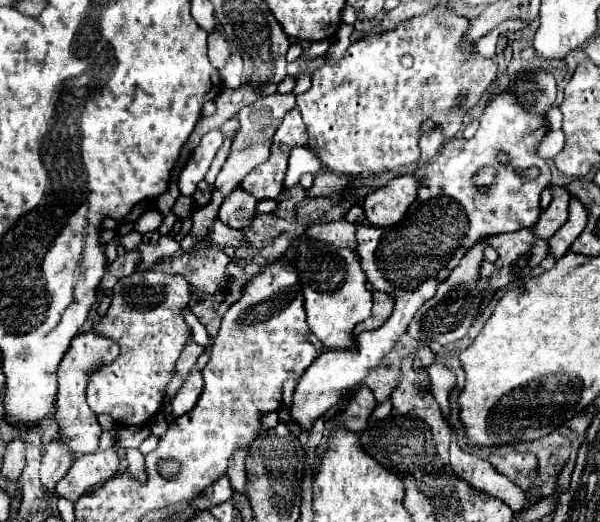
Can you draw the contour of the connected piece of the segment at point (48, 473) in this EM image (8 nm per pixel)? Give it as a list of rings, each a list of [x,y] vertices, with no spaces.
[[[58,438],[52,440],[52,444],[46,446],[46,454],[42,456],[42,466],[40,466],[40,482],[48,496],[54,496],[56,484],[60,478],[64,478],[70,464],[72,464],[72,458],[64,442]]]

